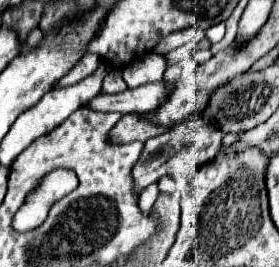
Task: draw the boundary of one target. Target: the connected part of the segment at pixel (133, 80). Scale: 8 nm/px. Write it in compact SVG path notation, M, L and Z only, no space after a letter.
M149 52L141 58L135 58L127 68L123 68L123 78L125 78L127 88L131 90L137 86L161 80L165 66L167 66L165 58L157 52Z

